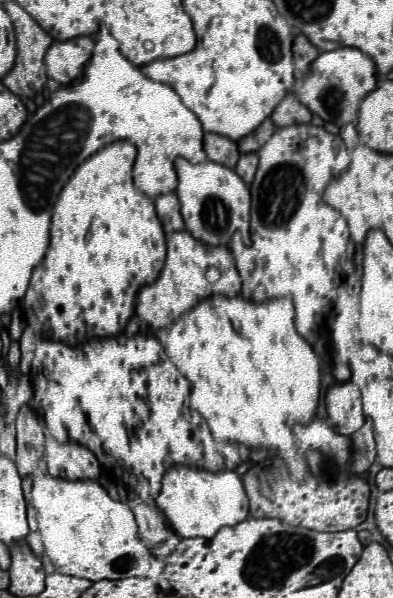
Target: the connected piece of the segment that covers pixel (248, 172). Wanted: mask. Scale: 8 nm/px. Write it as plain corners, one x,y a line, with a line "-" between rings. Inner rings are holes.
247,153
247,155
241,155
235,171
239,173
239,177
249,185
255,177
255,169
257,169
257,163
259,163
259,157
257,153

